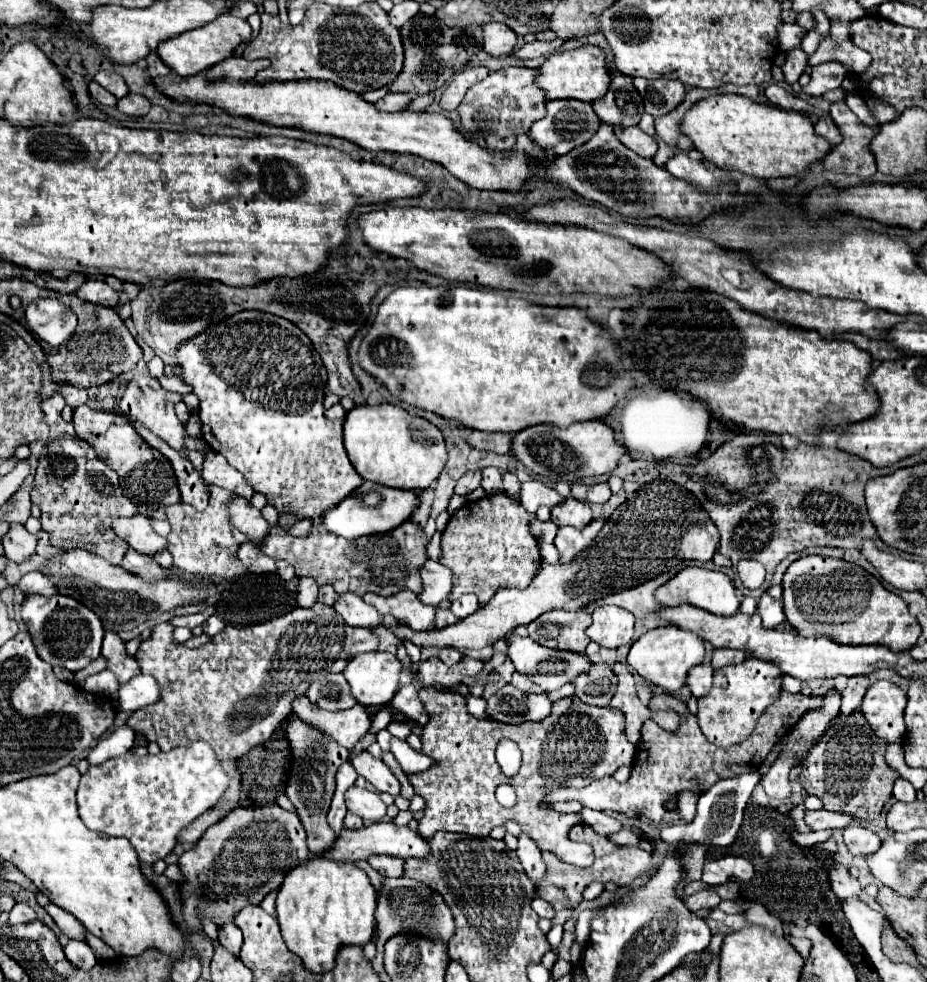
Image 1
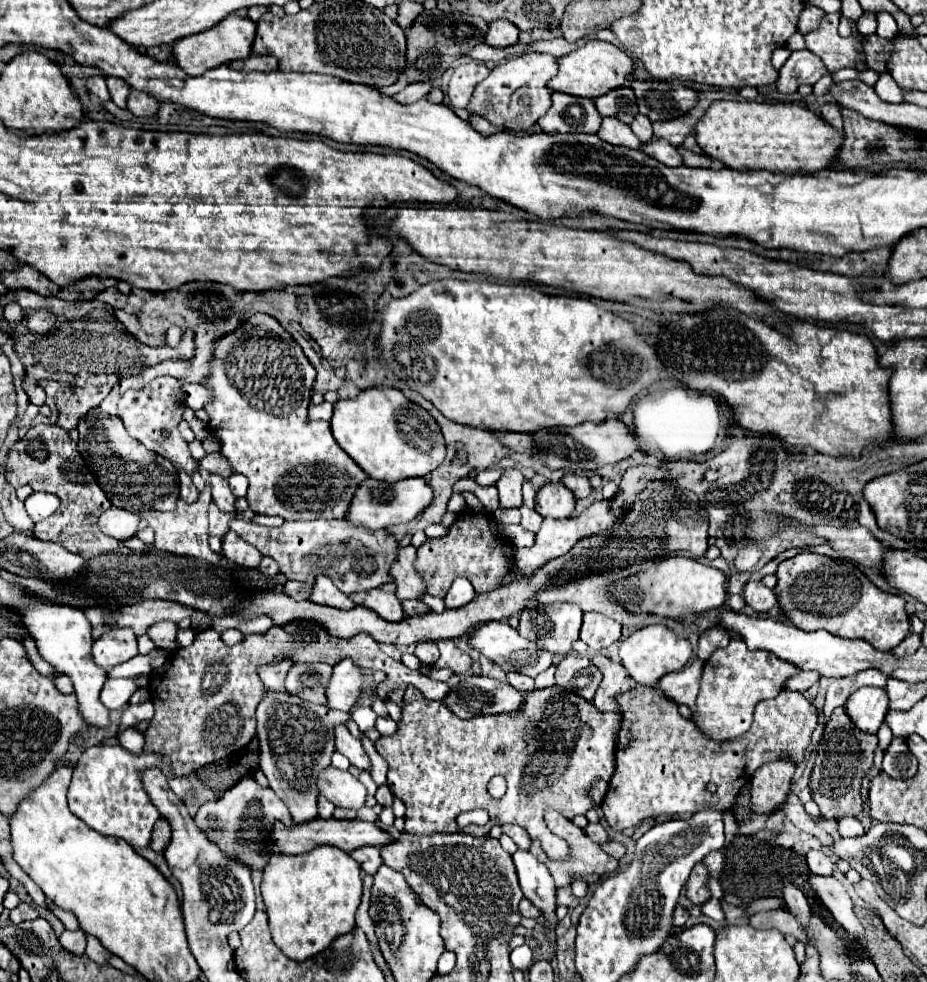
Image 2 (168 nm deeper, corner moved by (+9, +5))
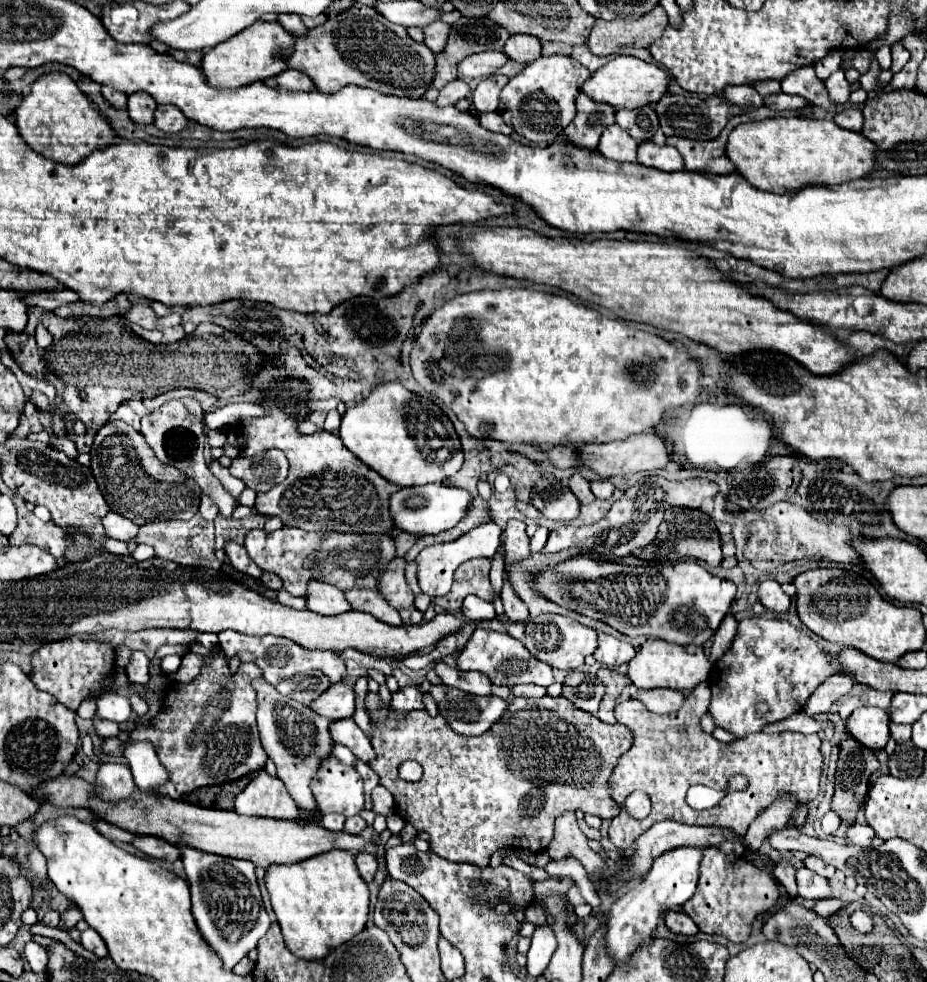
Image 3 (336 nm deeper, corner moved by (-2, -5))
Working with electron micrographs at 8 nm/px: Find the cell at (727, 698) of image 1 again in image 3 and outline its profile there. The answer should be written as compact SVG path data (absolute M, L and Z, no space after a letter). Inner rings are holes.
M749 617L739 621L739 631L725 655L713 665L711 675L707 679L707 685L711 689L711 705L709 713L715 719L715 725L731 731L737 737L745 737L751 733L759 733L763 725L775 723L781 719L787 719L793 713L799 713L811 693L831 675L839 673L839 665L833 661L833 657L807 633L795 629L789 621L783 619L765 619L765 617ZM759 703L767 703L769 711L765 715L757 713Z

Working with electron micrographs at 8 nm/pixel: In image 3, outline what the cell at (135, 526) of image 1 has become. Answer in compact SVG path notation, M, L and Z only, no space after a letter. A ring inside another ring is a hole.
M109 511L105 515L105 519L101 519L101 523L105 527L105 535L119 539L119 541L131 541L139 531L139 525L135 525L133 521L125 519L125 517L121 517L119 513L113 513L113 511Z

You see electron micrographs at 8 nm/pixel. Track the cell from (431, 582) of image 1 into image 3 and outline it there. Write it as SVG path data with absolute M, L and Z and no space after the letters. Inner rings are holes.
M395 557L393 563L389 563L389 567L381 573L379 587L377 587L383 599L389 601L395 609L413 605L413 591L409 589L403 571L405 571L405 559Z

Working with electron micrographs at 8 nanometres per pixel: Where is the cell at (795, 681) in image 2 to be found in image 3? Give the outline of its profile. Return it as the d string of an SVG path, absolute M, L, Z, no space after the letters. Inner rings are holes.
M837 673L833 677L829 677L825 683L821 683L817 687L817 691L809 697L807 705L805 705L805 713L815 717L819 713L829 713L831 705L841 699L843 695L847 695L855 685L855 679L849 677L847 673Z

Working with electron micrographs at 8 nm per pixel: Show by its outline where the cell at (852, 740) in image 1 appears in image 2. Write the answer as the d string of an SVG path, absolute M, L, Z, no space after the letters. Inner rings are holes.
M844 707L834 709L830 715L822 741L818 745L814 769L810 775L810 791L812 799L820 807L820 813L828 819L842 819L842 817L858 817L864 801L860 795L862 779L868 775L872 769L872 759L874 759L874 749L878 745L878 737L870 733L862 733L846 715Z

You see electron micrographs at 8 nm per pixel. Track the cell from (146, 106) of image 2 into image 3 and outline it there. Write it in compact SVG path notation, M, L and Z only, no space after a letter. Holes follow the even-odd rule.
M159 105L155 111L155 125L167 133L179 133L187 127L187 117L175 105Z

